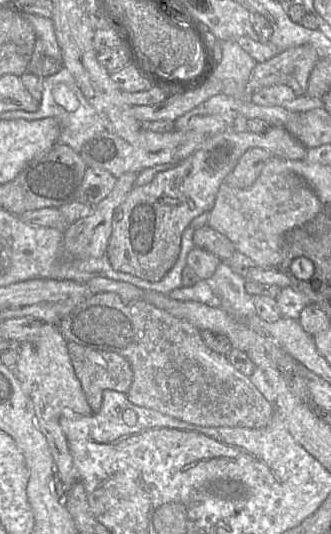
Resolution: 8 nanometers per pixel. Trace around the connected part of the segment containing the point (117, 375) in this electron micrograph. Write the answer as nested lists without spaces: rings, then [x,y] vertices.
[[[67,342],[67,350],[94,413],[102,407],[105,389],[128,392],[133,381],[133,370],[127,359],[115,352],[94,350],[74,342]]]

